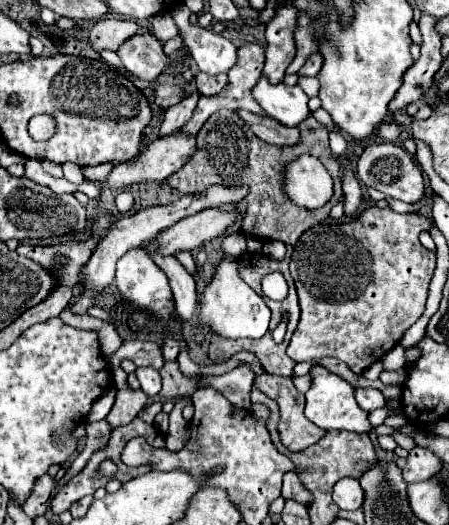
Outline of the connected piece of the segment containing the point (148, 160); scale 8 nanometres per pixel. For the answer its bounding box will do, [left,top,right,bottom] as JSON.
[100,133,196,189]

